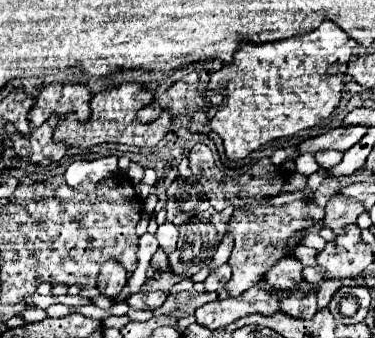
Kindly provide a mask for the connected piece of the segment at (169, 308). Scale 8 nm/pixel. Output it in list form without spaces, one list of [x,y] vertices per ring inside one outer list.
[[[187,291],[183,293],[169,293],[167,299],[161,307],[157,307],[153,311],[153,315],[171,315],[175,319],[181,319],[181,317],[187,317],[187,315],[194,315],[195,309],[209,303],[209,301],[215,301],[219,299],[221,293],[213,291],[213,293],[197,293],[197,295],[191,295]]]

